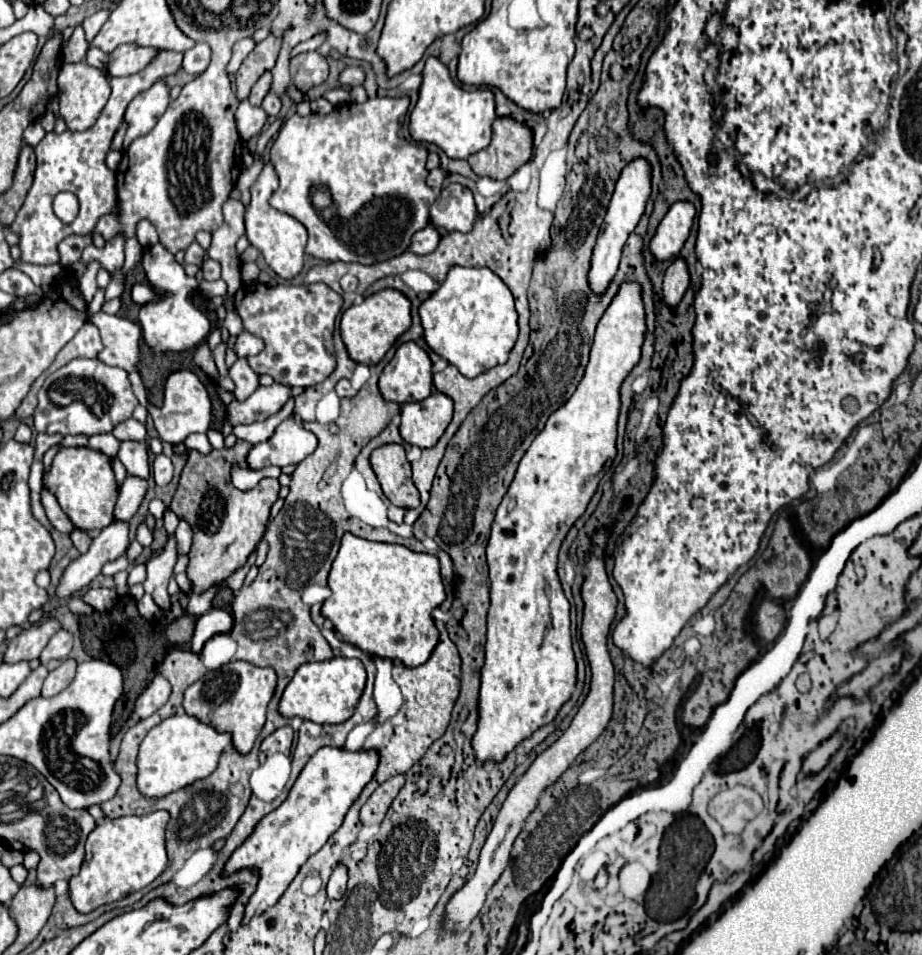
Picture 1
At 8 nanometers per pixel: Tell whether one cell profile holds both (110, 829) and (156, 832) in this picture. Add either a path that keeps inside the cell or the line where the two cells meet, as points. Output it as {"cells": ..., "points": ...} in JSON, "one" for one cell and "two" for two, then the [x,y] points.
{"cells":"one","points":[[148,835]]}

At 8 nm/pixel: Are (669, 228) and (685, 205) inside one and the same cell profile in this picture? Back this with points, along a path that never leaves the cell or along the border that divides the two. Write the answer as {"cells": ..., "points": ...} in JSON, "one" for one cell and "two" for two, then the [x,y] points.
{"cells":"one","points":[[674,213]]}

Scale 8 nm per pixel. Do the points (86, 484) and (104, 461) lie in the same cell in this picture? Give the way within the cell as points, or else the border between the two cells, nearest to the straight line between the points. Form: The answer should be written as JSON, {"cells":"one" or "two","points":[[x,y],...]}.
{"cells":"one","points":[[91,468]]}

